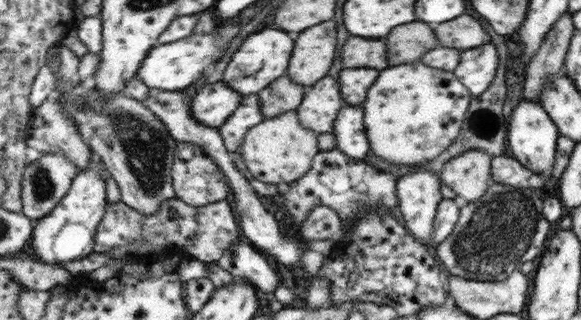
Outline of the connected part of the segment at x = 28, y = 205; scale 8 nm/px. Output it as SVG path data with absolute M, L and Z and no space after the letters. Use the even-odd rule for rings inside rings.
M42 152L43 156L27 165L23 178L23 213L31 219L40 220L48 216L56 205L59 205L67 196L79 168L63 154Z

